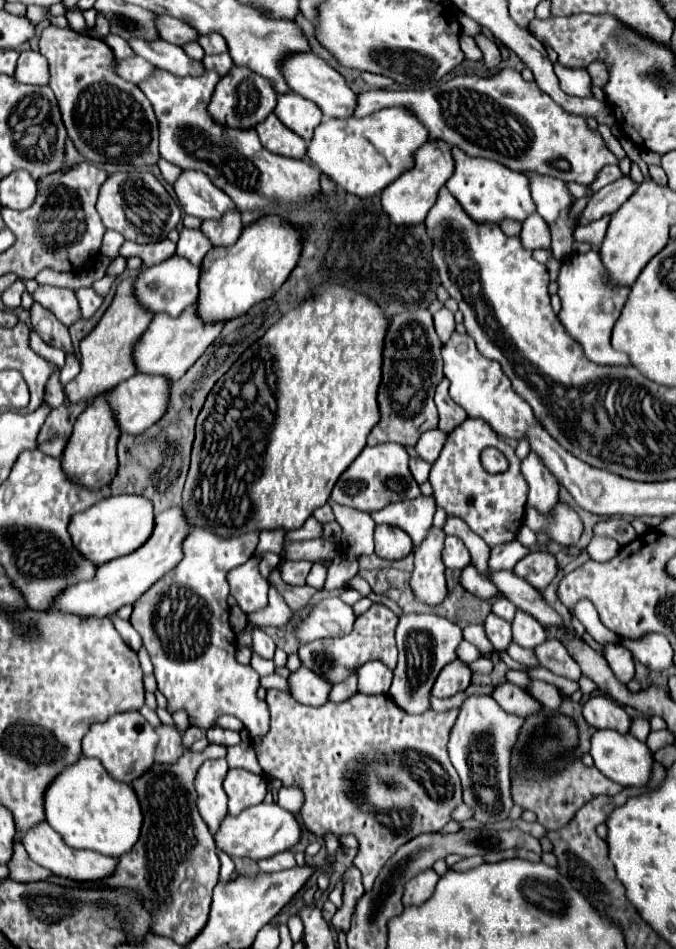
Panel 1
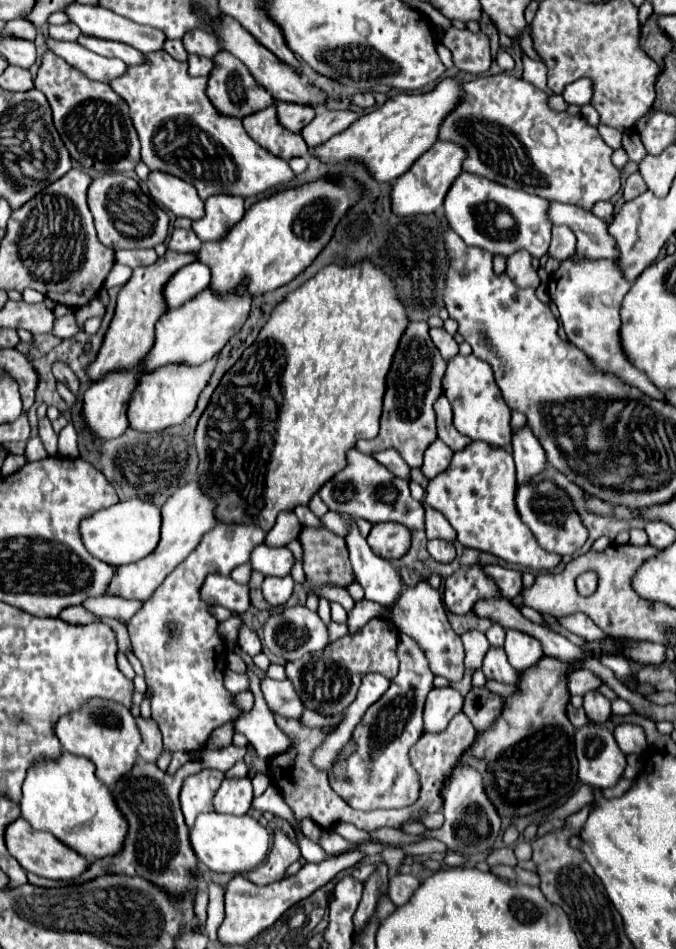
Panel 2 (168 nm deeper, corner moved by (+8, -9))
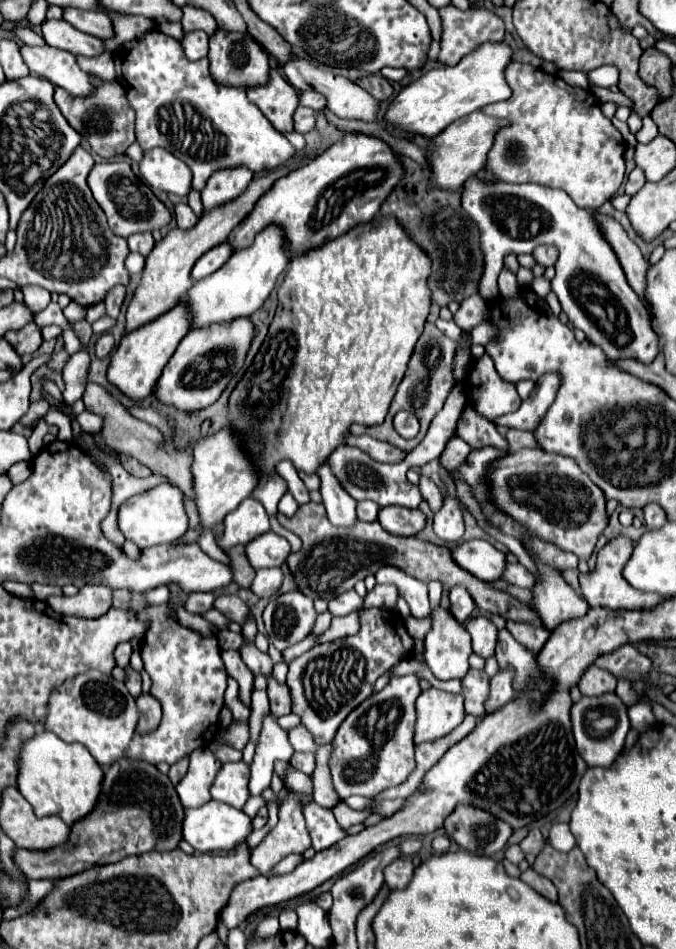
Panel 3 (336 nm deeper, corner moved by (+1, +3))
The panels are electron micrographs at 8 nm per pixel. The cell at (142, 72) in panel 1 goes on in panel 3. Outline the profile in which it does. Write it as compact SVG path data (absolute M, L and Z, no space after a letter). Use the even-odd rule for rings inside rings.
M45 20L41 28L43 28L43 38L49 46L67 50L75 56L95 58L95 56L101 56L103 52L107 52L103 40L99 40L91 34L79 32L65 20Z

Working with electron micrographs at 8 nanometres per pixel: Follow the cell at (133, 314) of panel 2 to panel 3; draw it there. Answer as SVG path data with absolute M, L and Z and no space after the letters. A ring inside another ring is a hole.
M279 168L273 170L265 176L259 176L251 182L251 188L247 188L247 192L243 192L243 196L239 196L239 200L235 200L235 204L229 204L227 208L217 208L215 212L203 212L203 216L199 218L199 226L191 228L191 230L181 230L175 228L171 230L161 242L155 244L155 248L151 250L151 254L145 260L145 268L143 268L143 276L141 282L129 302L127 308L127 324L125 324L125 334L133 332L135 328L141 328L153 320L157 320L159 316L163 316L165 312L169 312L171 308L175 308L187 294L187 290L191 288L191 268L193 264L211 248L219 246L221 242L227 240L229 232L253 210L255 202L273 186L273 182L281 176L285 176L291 168Z

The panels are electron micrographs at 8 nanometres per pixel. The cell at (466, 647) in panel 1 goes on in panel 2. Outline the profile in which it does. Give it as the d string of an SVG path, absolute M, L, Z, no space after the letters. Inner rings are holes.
M420 582L414 588L406 588L402 592L396 608L392 608L392 622L396 624L396 628L402 634L412 636L412 640L416 640L416 644L420 644L420 648L424 648L424 654L428 656L428 664L430 664L434 676L444 676L446 680L450 680L450 684L462 680L464 646L462 646L460 636L452 630L452 626L446 618L446 610L444 610L438 590L430 588L428 582Z

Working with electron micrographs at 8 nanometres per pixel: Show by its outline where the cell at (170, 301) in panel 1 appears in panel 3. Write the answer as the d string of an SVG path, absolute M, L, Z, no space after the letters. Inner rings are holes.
M223 242L223 244L219 244L219 246L211 248L209 252L205 252L205 254L195 262L195 266L193 266L193 270L191 270L191 278L193 278L193 280L203 280L205 276L209 276L209 274L213 274L215 270L219 270L219 268L229 260L231 254L233 254L233 250L231 250L231 246L227 246L227 242Z

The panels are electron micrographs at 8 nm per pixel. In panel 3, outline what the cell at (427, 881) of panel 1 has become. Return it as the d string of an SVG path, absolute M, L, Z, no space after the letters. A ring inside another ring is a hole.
M397 858L385 868L385 882L389 884L391 890L403 890L411 882L413 874L415 874L413 862Z

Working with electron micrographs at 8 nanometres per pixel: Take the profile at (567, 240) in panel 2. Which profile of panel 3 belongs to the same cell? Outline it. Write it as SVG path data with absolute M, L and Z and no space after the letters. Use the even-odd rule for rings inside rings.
M537 246L533 250L533 256L539 264L543 266L553 266L557 262L557 256L559 256L559 250L555 246Z

